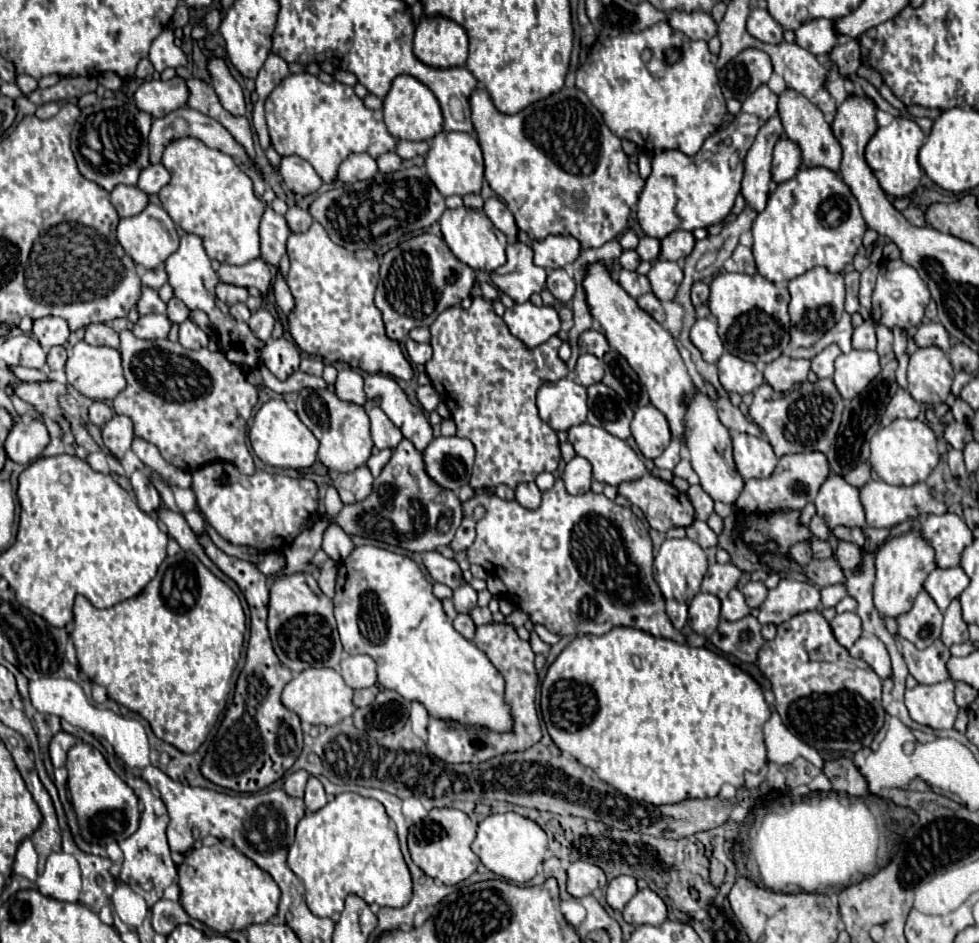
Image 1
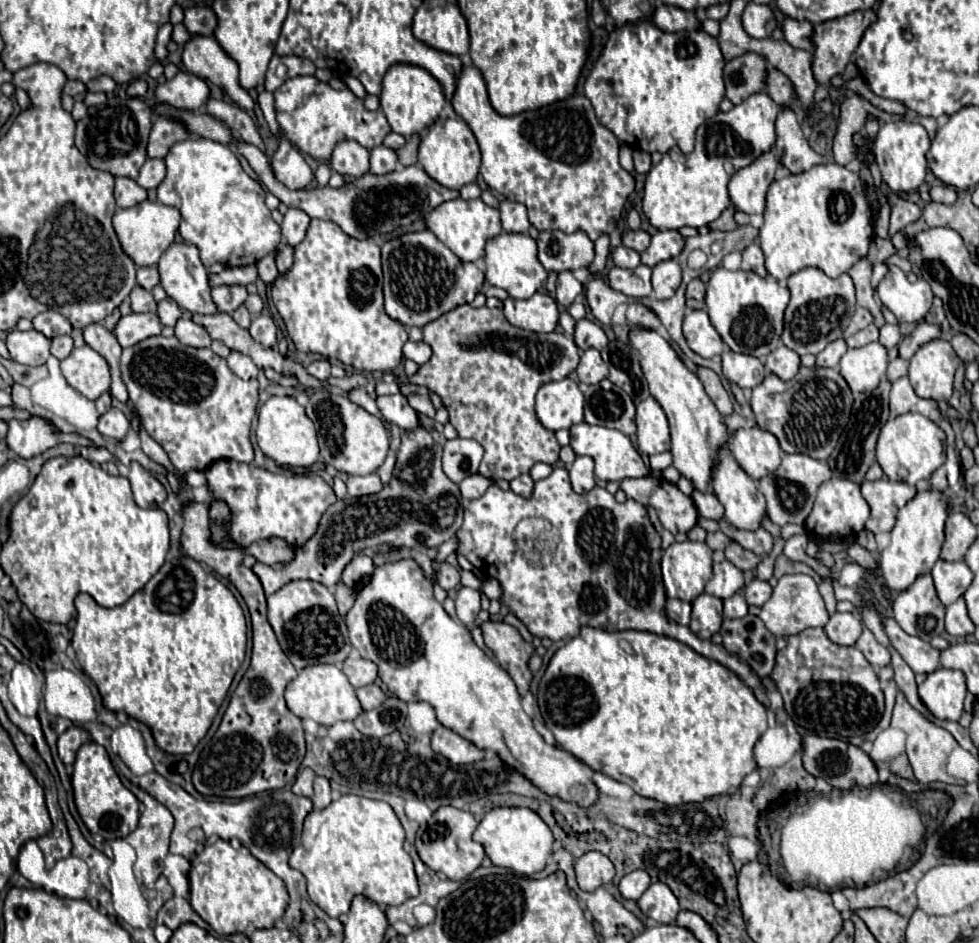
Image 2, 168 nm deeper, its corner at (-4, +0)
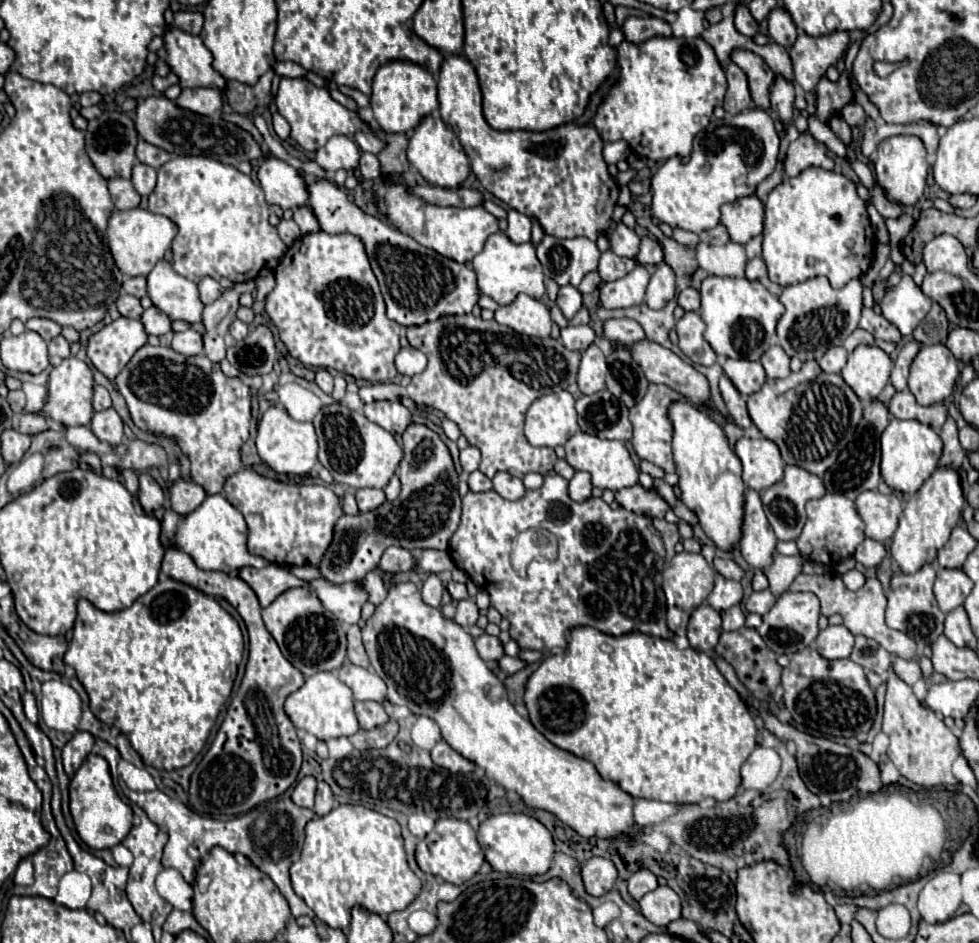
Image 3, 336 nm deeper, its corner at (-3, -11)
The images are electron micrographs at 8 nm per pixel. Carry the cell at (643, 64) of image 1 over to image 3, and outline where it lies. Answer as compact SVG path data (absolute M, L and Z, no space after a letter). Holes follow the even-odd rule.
M658 36L642 44L632 44L624 40L618 46L618 68L620 80L610 90L608 98L602 102L594 118L596 130L602 136L602 140L604 142L626 140L632 152L656 162L662 162L672 156L682 156L684 160L688 160L694 136L708 126L714 106L720 106L726 94L726 76L720 62L716 60L716 54L712 52L712 46L706 44L700 36L696 38Z

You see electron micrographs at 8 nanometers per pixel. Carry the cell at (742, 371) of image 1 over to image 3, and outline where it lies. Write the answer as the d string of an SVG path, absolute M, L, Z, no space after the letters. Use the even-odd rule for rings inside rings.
M728 358L724 364L724 374L732 380L742 396L750 396L762 388L766 382L766 374L760 362L752 360L732 360Z

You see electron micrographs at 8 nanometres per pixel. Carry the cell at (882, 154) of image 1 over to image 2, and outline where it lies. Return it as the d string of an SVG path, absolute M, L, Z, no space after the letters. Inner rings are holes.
M893 121L893 123L885 123L873 143L873 153L875 153L875 161L881 169L883 181L889 185L891 191L895 193L909 193L909 191L917 191L917 187L925 181L927 175L927 161L925 161L925 153L929 149L931 141L929 135L925 133L925 127L919 123L909 123L909 121Z

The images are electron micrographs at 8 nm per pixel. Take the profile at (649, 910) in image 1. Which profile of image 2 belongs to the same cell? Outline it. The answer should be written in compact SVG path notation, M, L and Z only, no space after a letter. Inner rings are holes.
M657 881L653 883L637 901L641 913L657 923L675 923L679 913L679 901L671 893L671 889Z

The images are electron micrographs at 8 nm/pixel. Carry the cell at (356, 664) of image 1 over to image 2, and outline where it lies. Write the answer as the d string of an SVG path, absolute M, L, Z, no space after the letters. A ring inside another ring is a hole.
M349 657L343 663L343 673L349 677L349 683L357 689L357 687L369 685L377 679L377 665L363 657L355 657L355 659Z

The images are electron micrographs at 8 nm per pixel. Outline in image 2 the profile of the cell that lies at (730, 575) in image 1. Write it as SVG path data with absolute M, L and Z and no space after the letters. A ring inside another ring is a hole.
M727 559L713 563L713 577L705 587L705 593L715 595L719 599L727 599L733 593L741 591L741 587L743 587L743 571L741 569L737 569Z

